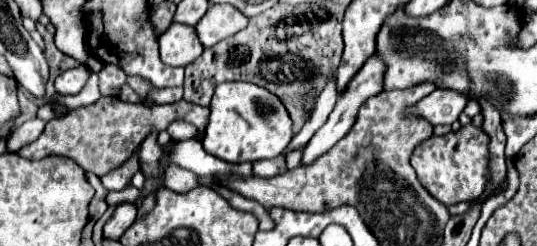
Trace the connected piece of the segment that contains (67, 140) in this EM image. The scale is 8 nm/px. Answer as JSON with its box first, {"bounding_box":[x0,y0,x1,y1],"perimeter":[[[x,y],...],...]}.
{"bounding_box":[18,97,210,175],"perimeter":[[[100,97],[92,105],[70,111],[68,115],[64,115],[64,119],[48,121],[44,133],[28,147],[22,147],[18,155],[26,159],[64,155],[72,157],[78,165],[86,167],[86,171],[104,175],[110,169],[122,165],[150,133],[160,133],[168,129],[172,121],[188,121],[196,125],[200,131],[204,131],[208,125],[208,115],[210,115],[208,107],[188,103],[184,99],[176,103],[146,105],[146,103],[126,103],[120,101],[118,97]]]}

